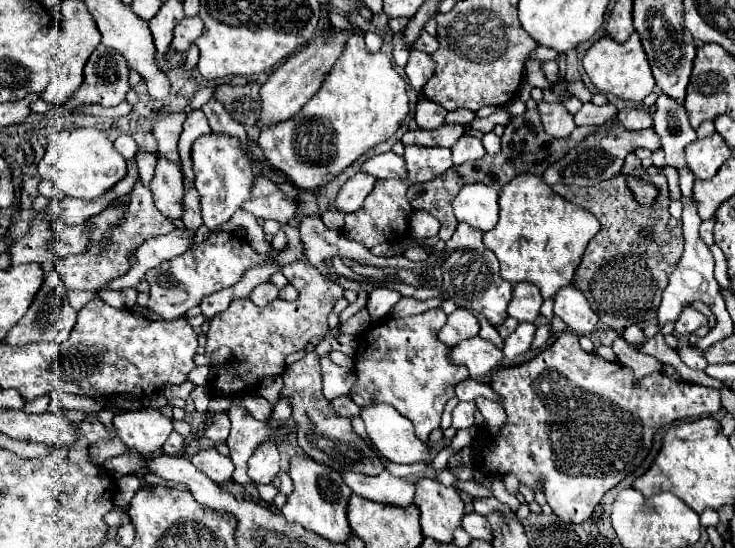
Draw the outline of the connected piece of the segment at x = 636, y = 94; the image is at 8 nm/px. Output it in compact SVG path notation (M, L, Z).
M634 32L624 44L616 44L612 38L604 36L600 40L596 40L586 56L584 56L584 70L588 74L588 78L592 80L592 84L602 92L602 94L612 94L620 100L628 100L628 102L642 102L650 92L654 92L656 82L652 78L652 70L648 64L648 58L642 50L640 44L640 36Z

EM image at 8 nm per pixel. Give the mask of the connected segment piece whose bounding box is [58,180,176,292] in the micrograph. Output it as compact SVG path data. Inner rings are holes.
M140 180L134 184L132 192L128 194L128 202L124 202L124 212L120 210L120 206L112 206L112 208L106 208L104 212L88 218L88 222L92 222L92 250L86 250L84 254L68 256L58 264L58 270L60 270L68 290L92 290L92 292L106 290L108 282L128 274L130 254L144 240L157 235L170 234L176 230L176 226L166 216L162 216L160 210L156 210L156 206L152 202L152 192L148 188L144 188ZM106 234L110 234L106 246L100 246L100 242L104 242Z

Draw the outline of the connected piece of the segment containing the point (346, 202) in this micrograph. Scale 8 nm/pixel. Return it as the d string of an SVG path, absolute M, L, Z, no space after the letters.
M358 172L356 176L352 176L352 178L340 188L340 192L338 192L336 200L334 200L334 206L336 206L340 212L344 212L344 214L356 212L356 210L362 206L364 198L372 192L374 182L376 182L376 178Z

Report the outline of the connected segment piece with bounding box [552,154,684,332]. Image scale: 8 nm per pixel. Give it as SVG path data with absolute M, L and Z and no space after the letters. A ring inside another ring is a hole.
M634 154L626 156L624 168L632 168L634 176L640 176L642 180L648 180L660 188L660 196L652 208L634 202L632 192L626 186L624 174L590 188L574 188L562 184L552 186L556 194L560 194L562 198L570 200L576 206L590 210L600 220L602 228L590 240L582 256L582 262L574 272L572 284L584 292L598 318L616 332L618 328L626 328L630 324L646 328L656 322L660 294L664 292L668 276L680 262L680 254L684 250L682 222L672 218L672 214L668 212L670 192L666 176L660 172L648 174L646 168L640 164L640 158L636 158ZM644 226L654 232L654 238L650 242L642 242L638 238L638 230Z

